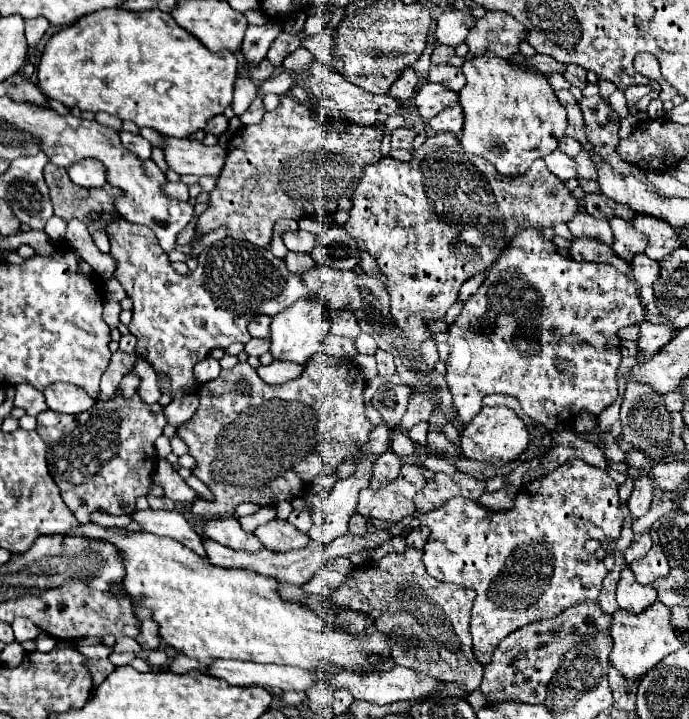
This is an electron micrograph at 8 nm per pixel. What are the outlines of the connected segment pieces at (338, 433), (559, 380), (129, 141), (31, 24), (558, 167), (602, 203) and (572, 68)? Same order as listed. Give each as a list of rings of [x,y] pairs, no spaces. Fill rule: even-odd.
[[[317,353],[317,355],[305,365],[305,371],[303,371],[301,377],[291,379],[291,381],[287,381],[287,383],[283,383],[283,385],[267,385],[267,383],[263,383],[263,381],[257,377],[255,369],[251,369],[247,363],[237,363],[233,369],[221,371],[221,375],[219,375],[217,379],[213,379],[213,381],[209,381],[209,383],[203,383],[203,385],[199,387],[199,399],[201,399],[201,403],[199,403],[199,409],[195,411],[195,417],[193,417],[189,423],[185,423],[183,427],[179,427],[179,437],[189,445],[189,455],[195,459],[193,475],[195,475],[197,479],[201,479],[201,481],[209,487],[209,491],[213,493],[213,499],[211,499],[211,501],[203,499],[203,497],[197,497],[197,499],[193,501],[193,509],[191,509],[193,515],[195,515],[197,519],[201,519],[201,521],[223,519],[223,517],[227,517],[227,515],[233,515],[233,513],[235,513],[235,507],[237,507],[239,503],[243,503],[243,501],[257,503],[257,505],[277,505],[277,503],[281,503],[281,501],[291,501],[291,499],[295,499],[297,495],[305,495],[305,491],[311,487],[311,483],[313,483],[319,475],[331,475],[331,473],[335,473],[335,469],[337,469],[343,461],[347,461],[351,455],[355,455],[355,453],[367,443],[369,431],[371,431],[373,425],[371,425],[369,419],[365,417],[363,391],[365,391],[365,379],[359,375],[357,365],[355,365],[351,359],[333,359],[333,357],[325,355],[325,353]],[[241,381],[247,383],[247,387],[249,387],[247,393],[239,393],[237,387],[241,385]]]
[[[537,229],[519,231],[487,271],[477,293],[465,301],[461,315],[447,331],[451,355],[447,359],[445,379],[457,411],[457,429],[463,431],[481,411],[483,397],[493,393],[513,395],[521,403],[523,413],[543,425],[549,433],[553,433],[557,425],[569,425],[581,411],[599,415],[619,399],[617,367],[623,355],[617,331],[641,323],[643,315],[645,309],[637,285],[613,265],[579,263],[571,257],[563,257]],[[555,355],[569,361],[565,371],[555,369]]]
[[[121,131],[119,135],[121,135],[123,147],[127,147],[131,153],[135,153],[135,157],[139,157],[139,159],[149,159],[151,157],[151,143],[147,139],[143,139],[141,135],[125,133],[125,131]]]
[[[31,19],[31,21],[25,21],[25,37],[27,37],[27,43],[29,47],[35,47],[39,43],[39,39],[45,35],[49,23],[45,19]]]
[[[555,149],[553,153],[549,153],[549,155],[545,157],[545,163],[547,163],[547,169],[549,169],[551,173],[555,173],[563,183],[565,183],[567,179],[577,177],[577,173],[575,173],[575,159],[569,157],[567,153],[559,151],[559,149]]]
[[[589,193],[583,199],[587,213],[591,213],[597,219],[609,219],[611,215],[619,215],[623,219],[631,219],[631,209],[627,205],[615,205],[613,201],[607,201],[603,193]]]
[[[565,65],[565,71],[563,71],[563,77],[571,83],[571,85],[575,85],[575,87],[579,87],[579,89],[583,89],[585,87],[585,69],[579,69],[579,65]]]

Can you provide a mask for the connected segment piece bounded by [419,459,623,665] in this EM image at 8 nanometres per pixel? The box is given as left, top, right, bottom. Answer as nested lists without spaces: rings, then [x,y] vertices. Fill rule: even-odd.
[[[573,459],[559,465],[551,479],[531,483],[521,493],[517,493],[515,505],[509,511],[493,513],[477,501],[453,497],[439,509],[419,515],[421,525],[427,525],[431,529],[431,535],[423,549],[423,563],[427,565],[427,573],[439,581],[471,587],[477,593],[475,605],[471,609],[471,637],[475,657],[481,665],[487,665],[491,661],[495,645],[499,645],[499,641],[511,631],[543,617],[553,617],[579,601],[597,601],[607,569],[595,555],[589,555],[583,549],[583,543],[587,539],[619,539],[623,517],[617,509],[617,489],[619,485],[607,471],[585,463],[583,459]]]

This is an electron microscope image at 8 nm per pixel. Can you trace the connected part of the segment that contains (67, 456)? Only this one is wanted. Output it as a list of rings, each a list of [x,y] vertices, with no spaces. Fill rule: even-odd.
[[[135,393],[133,397],[113,397],[113,399],[107,399],[107,401],[97,401],[97,403],[93,405],[93,409],[89,409],[89,411],[85,411],[85,413],[79,413],[79,415],[61,415],[61,413],[55,413],[55,411],[51,411],[51,409],[47,409],[47,411],[43,411],[43,413],[37,415],[37,429],[35,429],[35,431],[37,431],[39,437],[47,443],[49,473],[51,473],[53,481],[57,483],[65,505],[69,507],[69,511],[75,515],[77,521],[87,523],[89,517],[91,517],[95,511],[105,511],[105,513],[109,513],[109,515],[131,515],[131,513],[135,511],[135,501],[137,501],[137,497],[147,495],[147,491],[149,491],[149,487],[151,487],[151,475],[153,475],[155,465],[157,465],[157,461],[151,461],[151,459],[155,459],[155,445],[153,445],[153,443],[155,443],[155,439],[163,433],[165,423],[167,423],[167,419],[165,419],[165,415],[163,415],[163,407],[161,407],[159,403],[149,405],[149,403],[141,401],[139,393]]]

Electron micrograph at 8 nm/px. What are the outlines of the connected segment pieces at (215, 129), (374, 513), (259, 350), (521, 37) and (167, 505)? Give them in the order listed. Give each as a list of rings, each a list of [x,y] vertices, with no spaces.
[[[219,115],[219,117],[213,117],[211,121],[207,121],[207,127],[205,127],[205,133],[213,133],[213,135],[221,135],[225,133],[229,127],[227,123],[227,117],[225,115]]]
[[[401,465],[399,477],[381,489],[363,489],[359,493],[357,513],[373,519],[398,522],[416,510],[413,497],[425,487],[425,477],[417,465]]]
[[[251,339],[247,345],[245,345],[245,353],[249,357],[261,357],[263,353],[269,351],[269,339]]]
[[[487,11],[475,21],[475,29],[469,29],[465,39],[471,55],[483,55],[487,51],[497,57],[513,57],[517,45],[525,41],[525,27],[515,17],[499,11]]]
[[[147,497],[150,508],[154,510],[167,510],[173,511],[175,509],[175,503],[169,499],[169,497]]]

